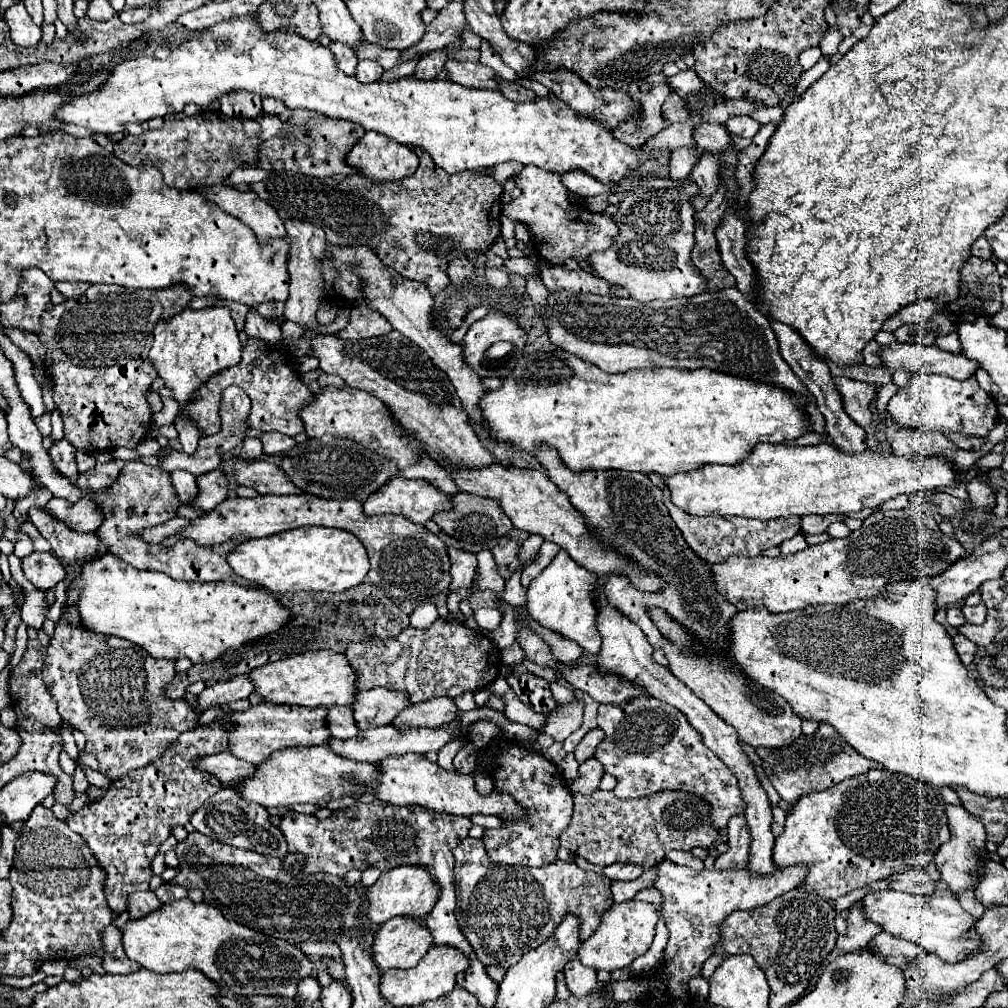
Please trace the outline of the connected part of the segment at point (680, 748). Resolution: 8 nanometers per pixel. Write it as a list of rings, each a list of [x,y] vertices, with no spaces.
[[[636,697],[628,705],[600,705],[598,727],[604,729],[606,737],[596,747],[594,757],[604,765],[606,773],[616,777],[618,785],[614,787],[614,793],[620,799],[640,799],[644,795],[664,789],[682,789],[688,793],[696,793],[710,801],[712,819],[718,829],[724,829],[728,825],[730,815],[744,813],[744,799],[740,799],[740,785],[736,783],[736,775],[732,775],[732,771],[728,771],[728,767],[720,763],[718,755],[712,755],[712,751],[704,747],[702,735],[676,707],[652,697]]]

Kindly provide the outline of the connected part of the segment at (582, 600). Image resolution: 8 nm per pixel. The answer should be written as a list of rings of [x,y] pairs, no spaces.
[[[560,549],[558,555],[552,559],[552,563],[530,583],[528,587],[528,613],[544,627],[562,633],[564,637],[576,641],[586,653],[584,655],[596,655],[600,651],[602,639],[596,627],[598,609],[596,609],[596,587],[598,587],[598,575],[586,571],[582,565],[572,561],[572,557]]]

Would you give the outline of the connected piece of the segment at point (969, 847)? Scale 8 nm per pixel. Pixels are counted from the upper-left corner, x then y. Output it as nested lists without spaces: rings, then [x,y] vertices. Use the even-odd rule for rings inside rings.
[[[946,805],[948,815],[948,827],[950,827],[950,841],[944,843],[938,853],[934,855],[934,863],[940,871],[940,879],[948,885],[948,889],[958,895],[968,889],[976,889],[978,881],[984,877],[984,867],[990,861],[988,849],[986,849],[986,833],[978,819],[972,819],[972,815],[958,805]]]

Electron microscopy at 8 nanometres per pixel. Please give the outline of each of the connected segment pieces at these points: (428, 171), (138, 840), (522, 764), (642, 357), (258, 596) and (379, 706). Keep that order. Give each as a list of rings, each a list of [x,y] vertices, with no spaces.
[[[414,149],[414,153],[420,157],[420,165],[416,169],[416,173],[412,173],[408,179],[398,179],[394,183],[372,183],[372,179],[368,179],[366,175],[348,175],[344,181],[334,181],[334,179],[316,179],[316,177],[310,177],[310,175],[294,175],[294,173],[274,173],[268,181],[262,181],[262,183],[254,183],[250,185],[252,191],[256,191],[260,195],[262,201],[266,201],[268,205],[272,205],[278,215],[286,221],[286,219],[304,219],[304,221],[312,221],[316,225],[320,225],[326,233],[326,239],[328,243],[332,245],[368,245],[372,247],[376,253],[380,253],[380,259],[386,261],[386,265],[392,265],[398,273],[402,273],[404,277],[408,279],[414,279],[414,281],[422,281],[428,285],[428,289],[432,291],[432,295],[438,295],[440,291],[444,291],[448,285],[450,285],[450,279],[446,275],[446,269],[448,269],[448,263],[450,259],[460,259],[460,257],[466,257],[468,251],[476,251],[476,249],[488,249],[498,237],[500,237],[500,215],[502,215],[502,185],[494,179],[494,175],[478,175],[478,173],[456,173],[456,175],[448,175],[446,171],[440,171],[440,167],[436,167],[436,163],[432,163],[432,159],[428,159],[428,153],[424,149]]]
[[[230,717],[192,727],[192,731],[180,735],[160,759],[112,781],[100,801],[90,801],[66,819],[68,827],[86,839],[98,863],[106,869],[106,899],[112,911],[124,913],[128,909],[128,895],[150,889],[150,879],[154,875],[152,859],[160,851],[160,845],[170,837],[174,827],[186,825],[200,805],[222,789],[218,779],[212,779],[208,771],[196,771],[192,763],[200,759],[200,755],[228,751],[228,735],[232,731],[234,723]]]
[[[501,743],[488,747],[486,751],[494,751],[494,787],[498,791],[508,791],[520,805],[528,809],[528,823],[504,821],[502,829],[486,829],[484,845],[490,859],[494,863],[530,867],[544,867],[556,861],[556,849],[560,845],[558,835],[568,827],[572,817],[572,795],[565,782],[560,779],[556,765],[544,759],[540,753],[532,753],[518,745],[508,747]]]
[[[736,287],[720,289],[714,293],[700,293],[688,299],[672,299],[672,301],[652,301],[652,303],[636,303],[634,299],[620,297],[602,297],[592,293],[574,293],[574,291],[550,291],[546,309],[540,313],[540,319],[546,325],[550,343],[556,347],[600,367],[606,373],[626,373],[632,369],[654,369],[654,367],[682,367],[682,369],[698,369],[708,367],[722,373],[732,373],[738,377],[750,377],[762,383],[774,383],[794,393],[802,393],[810,397],[810,405],[806,413],[812,421],[812,431],[824,435],[824,417],[818,411],[814,397],[808,393],[804,383],[794,375],[788,363],[782,359],[778,351],[776,335],[768,323],[768,319],[756,309],[752,301],[748,301]]]
[[[110,553],[82,565],[80,573],[76,573],[74,579],[70,581],[66,595],[68,601],[64,609],[68,609],[70,605],[78,609],[84,631],[128,639],[140,645],[142,649],[146,649],[152,657],[174,659],[174,661],[180,657],[188,657],[192,663],[214,661],[226,649],[238,649],[244,643],[274,633],[290,617],[290,611],[286,611],[278,603],[278,595],[266,591],[254,591],[250,587],[240,587],[232,581],[218,581],[218,583],[174,581],[172,577],[158,571],[138,571]]]
[[[384,687],[358,691],[356,701],[352,703],[354,719],[360,731],[368,731],[368,727],[388,725],[400,711],[404,711],[404,707],[410,707],[408,695]]]

